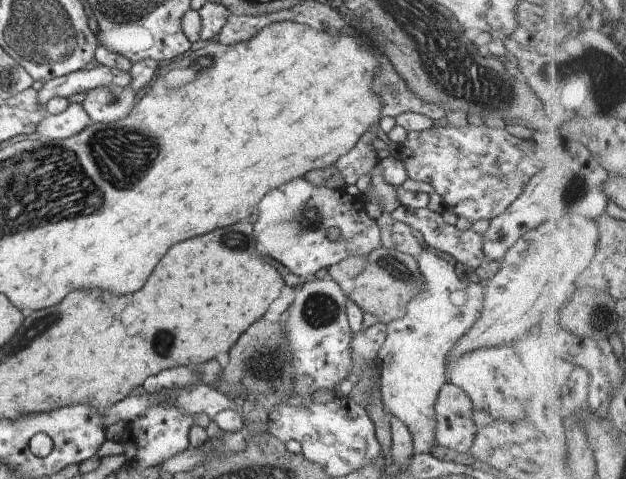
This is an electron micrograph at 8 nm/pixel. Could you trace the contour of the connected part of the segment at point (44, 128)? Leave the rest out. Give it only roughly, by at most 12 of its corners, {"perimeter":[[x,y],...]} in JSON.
{"perimeter":[[82,104],[47,116],[33,138],[71,137],[93,121]]}

